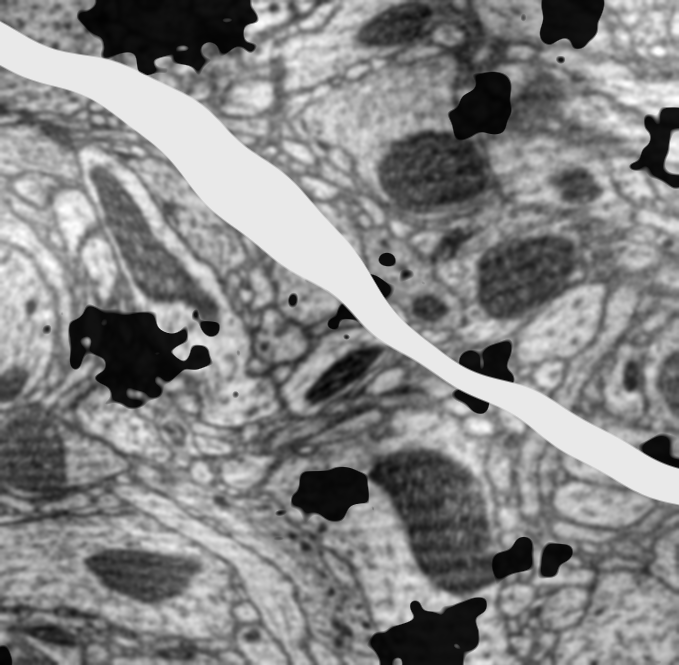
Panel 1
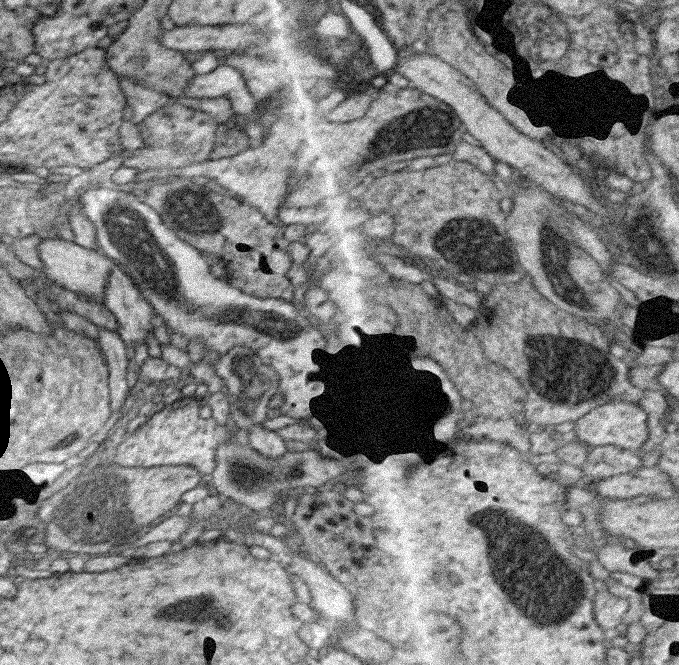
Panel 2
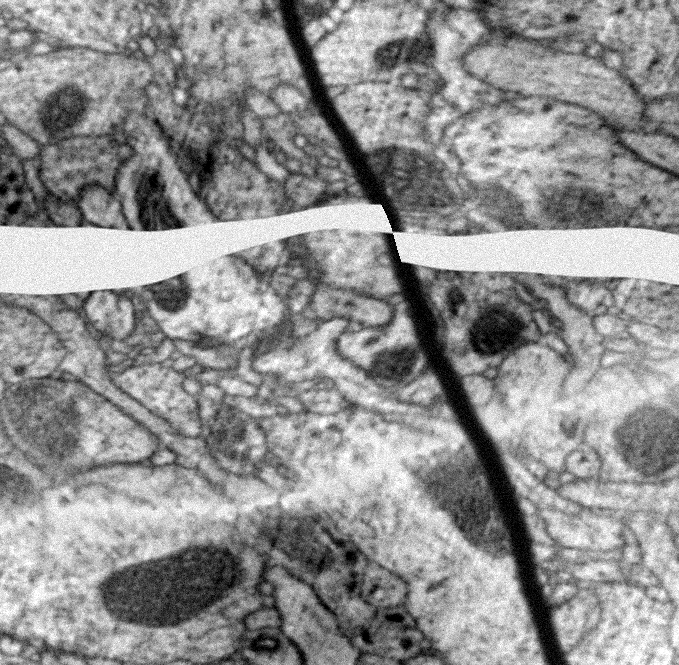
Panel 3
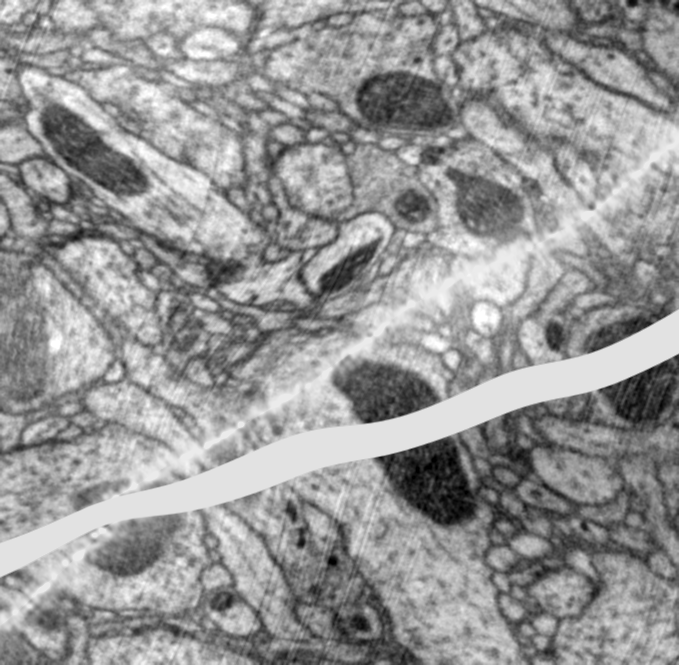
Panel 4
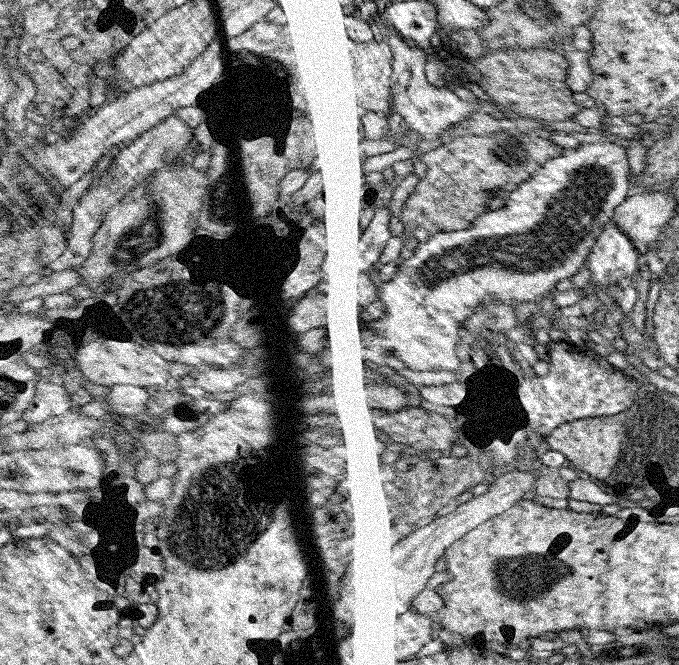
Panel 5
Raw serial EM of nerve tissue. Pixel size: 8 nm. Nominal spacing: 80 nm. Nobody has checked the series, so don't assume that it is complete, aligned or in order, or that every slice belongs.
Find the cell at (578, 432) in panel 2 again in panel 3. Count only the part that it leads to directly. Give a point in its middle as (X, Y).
(531, 375)

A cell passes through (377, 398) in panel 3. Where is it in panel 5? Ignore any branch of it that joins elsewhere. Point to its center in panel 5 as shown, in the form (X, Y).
(545, 238)

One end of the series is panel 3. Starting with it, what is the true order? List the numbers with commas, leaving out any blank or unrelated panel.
3, 4, 1, 5, 2

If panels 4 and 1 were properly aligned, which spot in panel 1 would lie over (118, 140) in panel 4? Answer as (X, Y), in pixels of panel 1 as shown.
(160, 233)

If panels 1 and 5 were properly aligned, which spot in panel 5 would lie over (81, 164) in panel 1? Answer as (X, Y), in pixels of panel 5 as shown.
(619, 173)

